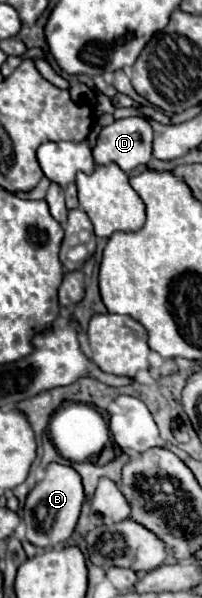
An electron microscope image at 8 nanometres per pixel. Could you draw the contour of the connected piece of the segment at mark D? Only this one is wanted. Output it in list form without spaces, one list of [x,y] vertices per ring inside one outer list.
[[[143,116],[115,120],[99,132],[93,158],[99,164],[117,164],[129,174],[139,164],[151,160],[151,142],[153,130]]]

